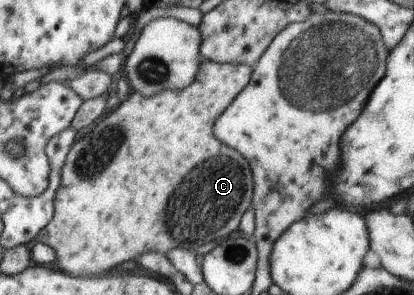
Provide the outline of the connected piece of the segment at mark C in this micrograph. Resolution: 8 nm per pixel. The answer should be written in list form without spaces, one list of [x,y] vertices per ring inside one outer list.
[[[203,60],[199,63],[199,68],[194,81],[183,90],[164,90],[159,94],[150,97],[142,97],[140,93],[134,92],[128,99],[123,101],[110,115],[96,123],[94,129],[90,129],[88,134],[84,134],[82,139],[78,139],[68,152],[64,167],[60,187],[55,197],[55,212],[50,223],[40,231],[35,241],[47,243],[56,252],[56,262],[53,266],[58,267],[70,275],[100,275],[110,271],[112,267],[132,261],[138,255],[146,251],[156,251],[156,253],[168,253],[174,247],[186,247],[191,251],[206,243],[217,243],[226,236],[238,232],[238,225],[242,215],[252,207],[253,203],[253,173],[248,167],[248,161],[232,151],[230,147],[218,143],[218,138],[214,137],[214,122],[222,115],[222,112],[236,99],[236,96],[248,85],[251,80],[253,67],[248,64],[233,64],[228,62],[215,62]]]

